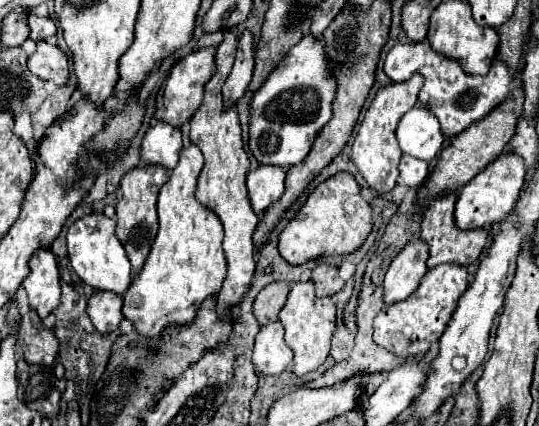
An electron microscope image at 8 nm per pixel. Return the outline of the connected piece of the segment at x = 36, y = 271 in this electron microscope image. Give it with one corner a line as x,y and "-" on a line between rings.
42,248
30,258
30,276
22,282
26,288
30,306
38,312
44,320
48,314
54,312
60,304
60,276
56,256

